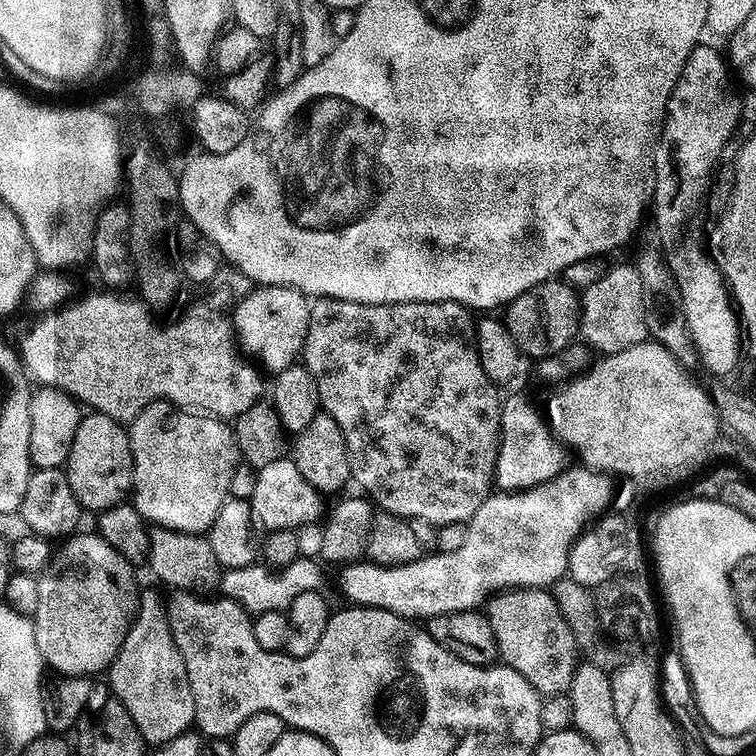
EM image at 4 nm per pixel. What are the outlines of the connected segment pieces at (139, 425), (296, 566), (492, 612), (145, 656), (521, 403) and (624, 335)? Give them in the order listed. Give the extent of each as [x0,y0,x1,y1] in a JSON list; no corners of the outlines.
[[130,400,238,533],[218,558,325,614],[486,588,578,698],[106,593,196,745],[494,396,569,492],[579,263,649,356]]

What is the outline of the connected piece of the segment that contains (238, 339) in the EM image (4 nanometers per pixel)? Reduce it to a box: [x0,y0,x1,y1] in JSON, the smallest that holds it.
[230,286,310,374]

